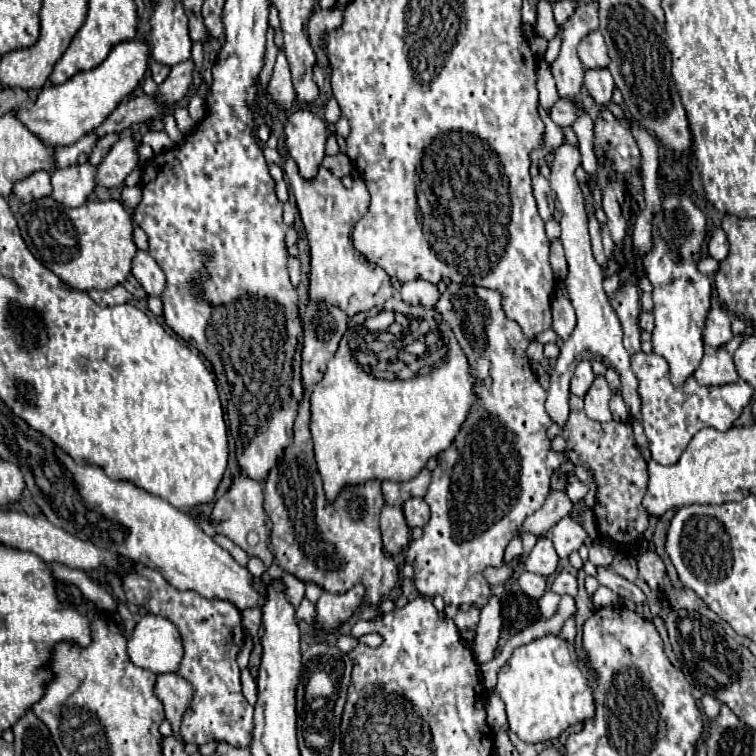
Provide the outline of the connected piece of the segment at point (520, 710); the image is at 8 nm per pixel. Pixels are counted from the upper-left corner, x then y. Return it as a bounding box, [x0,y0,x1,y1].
[496,636,596,742]

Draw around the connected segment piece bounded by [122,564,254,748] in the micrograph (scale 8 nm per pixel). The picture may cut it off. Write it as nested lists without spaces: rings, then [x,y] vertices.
[[[136,564],[136,570],[130,572],[130,576],[124,576],[122,586],[124,586],[124,594],[126,594],[128,602],[144,606],[150,614],[168,618],[178,628],[178,632],[182,636],[184,658],[178,668],[178,674],[184,676],[196,690],[192,704],[182,718],[182,730],[180,730],[182,738],[190,744],[206,744],[210,738],[214,738],[214,740],[222,740],[234,748],[248,748],[252,744],[252,732],[254,732],[254,722],[252,722],[254,708],[246,702],[246,698],[242,694],[240,670],[236,664],[238,644],[234,642],[234,634],[244,634],[238,608],[234,608],[234,604],[230,604],[230,602],[206,600],[206,598],[198,596],[196,592],[180,592],[180,590],[172,588],[158,572],[146,568],[142,564]]]

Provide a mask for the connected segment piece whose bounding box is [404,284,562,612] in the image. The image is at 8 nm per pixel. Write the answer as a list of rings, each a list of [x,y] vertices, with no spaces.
[[[448,284],[436,304],[436,310],[450,328],[454,328],[462,350],[478,376],[478,402],[470,410],[470,416],[462,424],[450,448],[438,456],[438,466],[432,472],[432,484],[424,496],[432,516],[424,526],[422,538],[412,540],[404,548],[404,560],[414,568],[414,584],[422,596],[442,596],[444,604],[452,604],[458,610],[468,612],[472,606],[478,606],[480,610],[486,606],[490,584],[484,578],[484,570],[500,568],[504,564],[504,550],[508,542],[520,534],[526,516],[534,514],[542,506],[542,500],[550,490],[550,472],[558,468],[562,454],[552,454],[550,450],[546,428],[552,422],[544,410],[546,390],[538,384],[538,378],[530,368],[530,360],[526,356],[528,340],[522,334],[522,328],[504,316],[498,292],[468,284]]]

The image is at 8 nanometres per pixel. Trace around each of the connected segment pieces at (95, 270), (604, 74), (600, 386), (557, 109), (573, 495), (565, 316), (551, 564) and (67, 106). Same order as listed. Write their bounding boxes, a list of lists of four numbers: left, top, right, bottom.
[[16,196,138,290],[584,68,614,106],[584,376,610,422],[552,100,580,126],[566,476,588,504],[552,294,576,340],[524,538,558,576],[16,40,148,148]]

